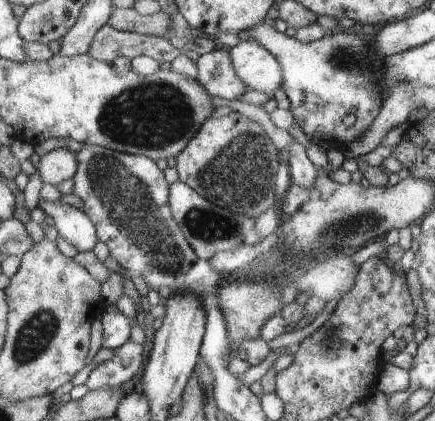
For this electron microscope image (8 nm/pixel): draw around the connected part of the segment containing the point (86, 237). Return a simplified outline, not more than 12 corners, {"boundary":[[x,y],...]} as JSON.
{"boundary":[[40,196],[36,206],[53,220],[58,235],[77,252],[100,242],[84,212]]}

